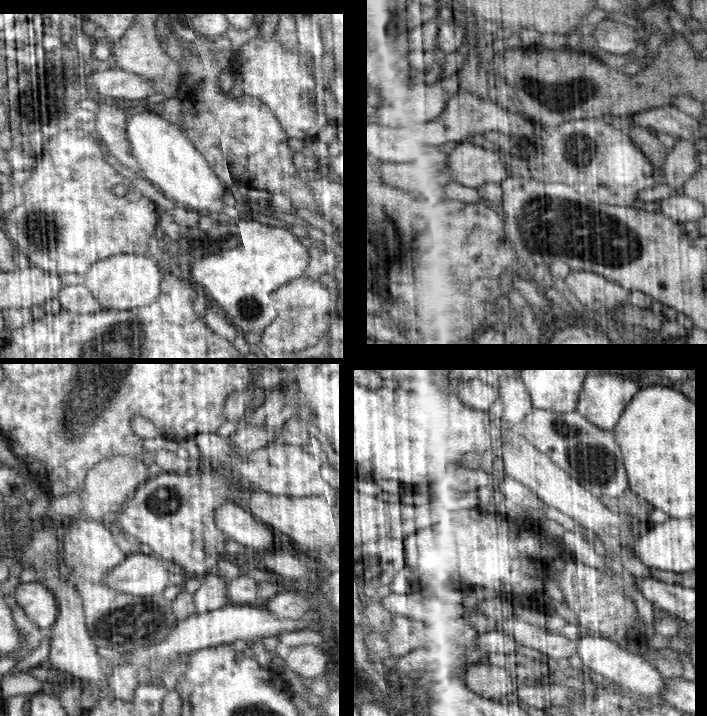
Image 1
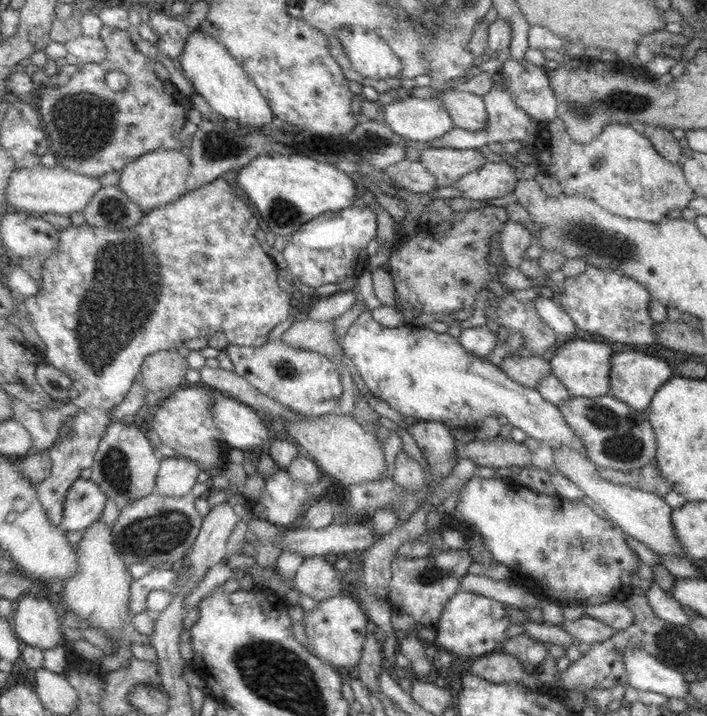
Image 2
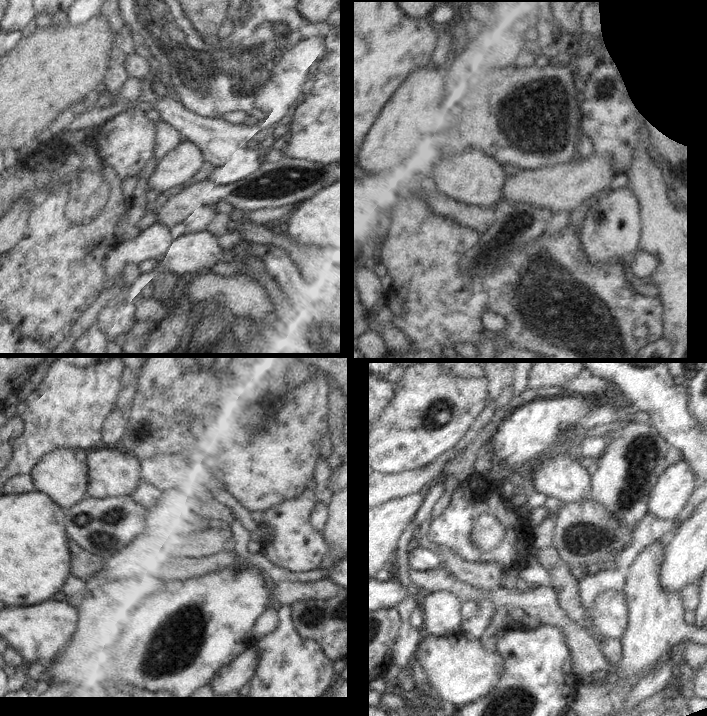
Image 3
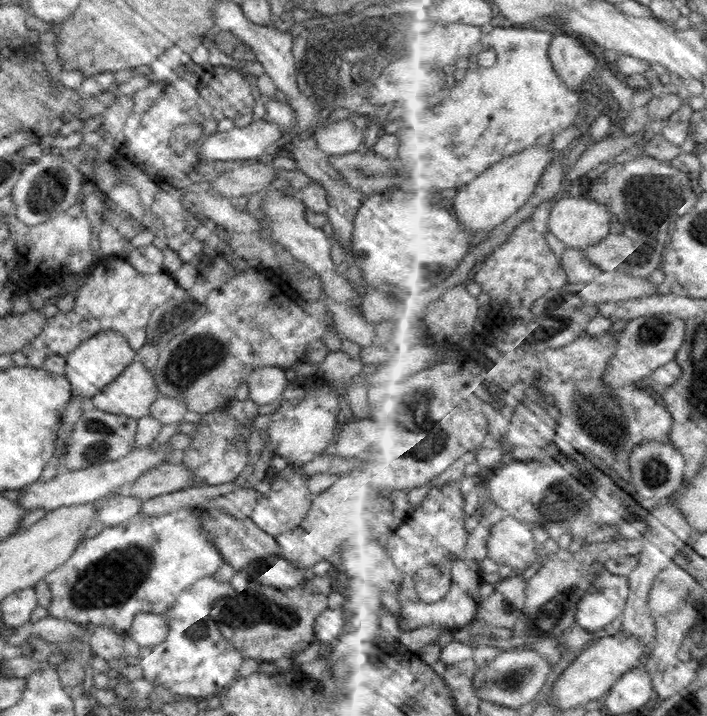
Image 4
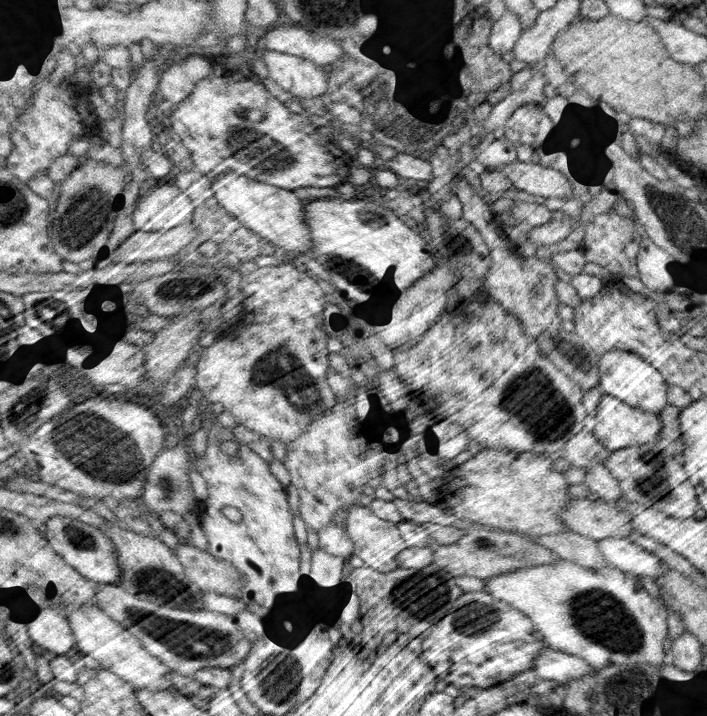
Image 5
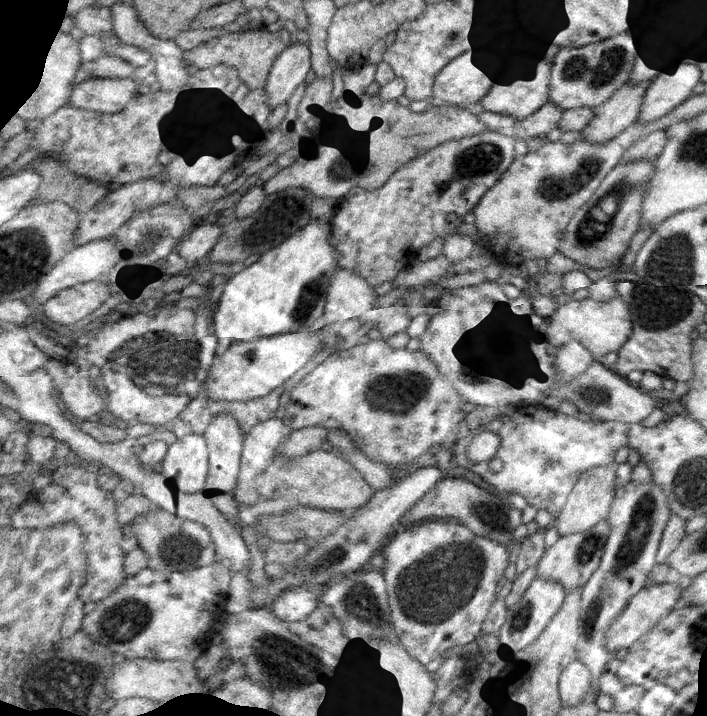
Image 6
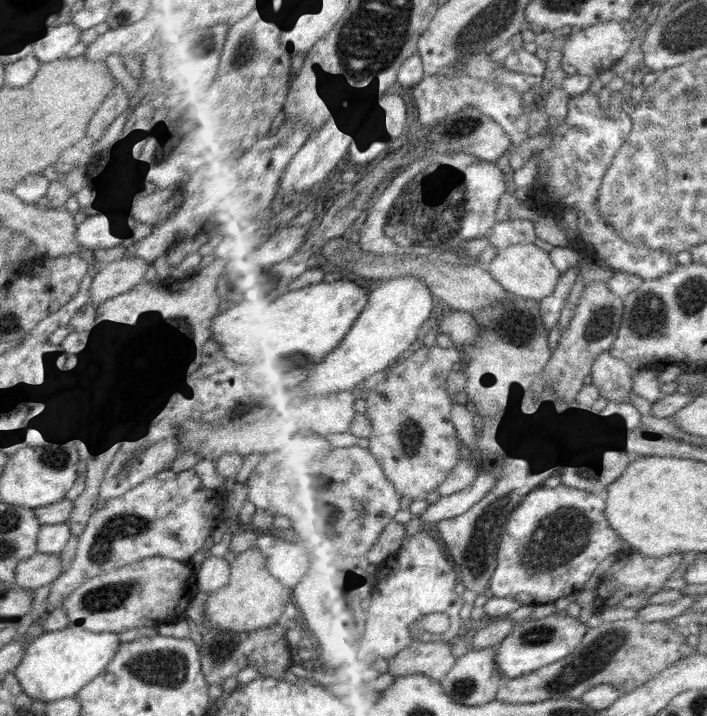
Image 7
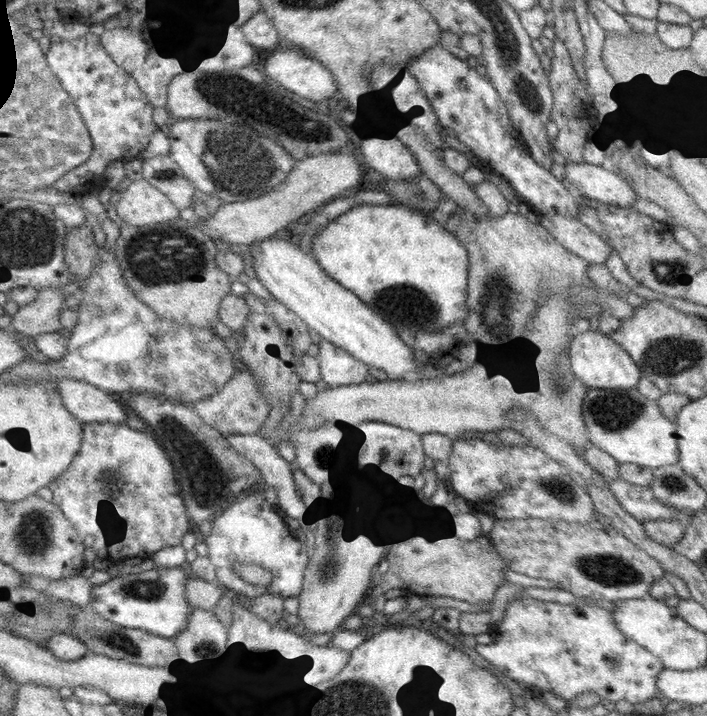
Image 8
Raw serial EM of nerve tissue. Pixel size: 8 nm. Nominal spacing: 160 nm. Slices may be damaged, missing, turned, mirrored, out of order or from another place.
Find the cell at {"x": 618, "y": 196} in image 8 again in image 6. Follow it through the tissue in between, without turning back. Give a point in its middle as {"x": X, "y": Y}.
{"x": 288, "y": 72}

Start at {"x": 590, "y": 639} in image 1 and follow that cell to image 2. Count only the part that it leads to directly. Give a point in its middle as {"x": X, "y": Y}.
{"x": 643, "y": 672}

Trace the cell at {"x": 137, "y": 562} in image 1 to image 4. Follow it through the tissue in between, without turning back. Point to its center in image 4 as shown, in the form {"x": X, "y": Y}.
{"x": 508, "y": 543}

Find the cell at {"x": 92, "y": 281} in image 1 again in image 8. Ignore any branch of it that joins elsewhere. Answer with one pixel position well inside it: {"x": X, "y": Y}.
{"x": 141, "y": 203}

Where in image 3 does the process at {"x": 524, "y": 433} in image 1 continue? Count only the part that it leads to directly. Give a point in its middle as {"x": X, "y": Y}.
{"x": 97, "y": 525}

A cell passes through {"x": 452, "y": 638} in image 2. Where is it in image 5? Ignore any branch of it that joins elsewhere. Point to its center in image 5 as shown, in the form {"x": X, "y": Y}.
{"x": 481, "y": 640}

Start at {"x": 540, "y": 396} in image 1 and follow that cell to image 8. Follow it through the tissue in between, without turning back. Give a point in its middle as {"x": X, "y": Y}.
{"x": 632, "y": 430}

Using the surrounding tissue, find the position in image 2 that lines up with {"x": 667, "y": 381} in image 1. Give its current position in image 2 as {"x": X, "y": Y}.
{"x": 697, "y": 373}

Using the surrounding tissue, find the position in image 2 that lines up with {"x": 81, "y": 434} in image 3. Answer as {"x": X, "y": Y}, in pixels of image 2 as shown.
{"x": 604, "y": 330}

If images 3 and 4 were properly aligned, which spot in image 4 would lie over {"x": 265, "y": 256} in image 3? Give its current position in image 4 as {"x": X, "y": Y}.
{"x": 337, "y": 243}

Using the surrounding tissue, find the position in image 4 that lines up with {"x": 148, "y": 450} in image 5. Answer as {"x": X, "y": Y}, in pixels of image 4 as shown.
{"x": 523, "y": 499}

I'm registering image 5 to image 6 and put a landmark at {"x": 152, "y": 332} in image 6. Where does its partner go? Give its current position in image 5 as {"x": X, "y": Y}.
{"x": 295, "y": 154}

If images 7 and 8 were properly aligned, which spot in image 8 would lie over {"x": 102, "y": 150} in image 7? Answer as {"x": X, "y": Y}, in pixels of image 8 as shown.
{"x": 586, "y": 102}

